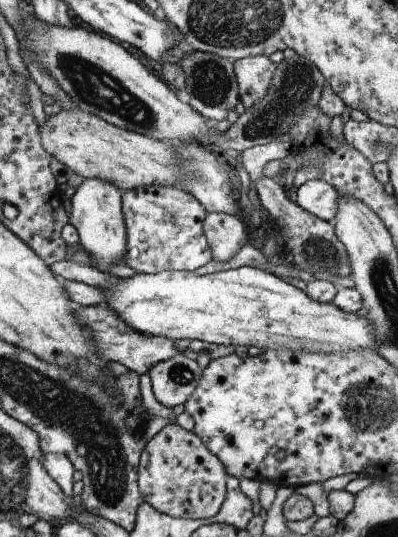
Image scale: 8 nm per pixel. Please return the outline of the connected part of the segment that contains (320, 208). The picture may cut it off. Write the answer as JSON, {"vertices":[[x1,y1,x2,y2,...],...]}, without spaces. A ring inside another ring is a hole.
{"vertices":[[322,179,308,180,294,190,296,204,322,220,333,222,338,192]]}

